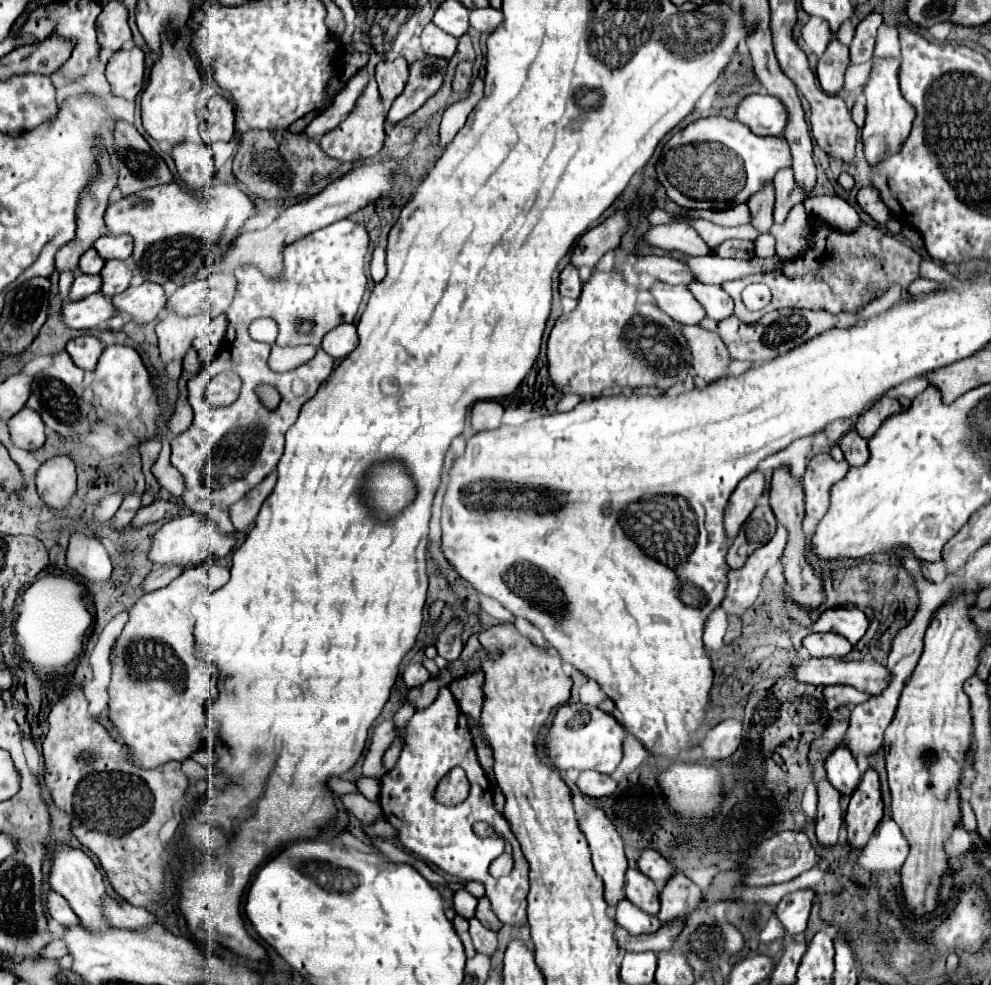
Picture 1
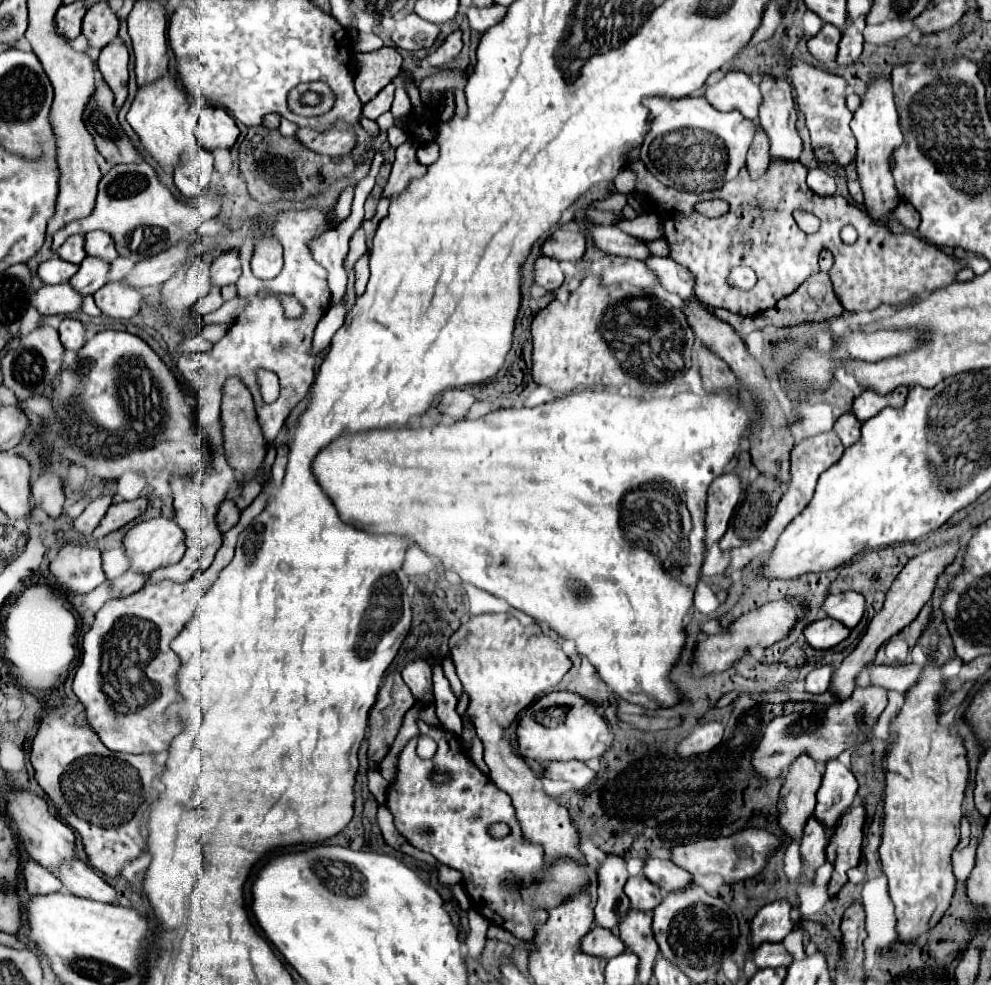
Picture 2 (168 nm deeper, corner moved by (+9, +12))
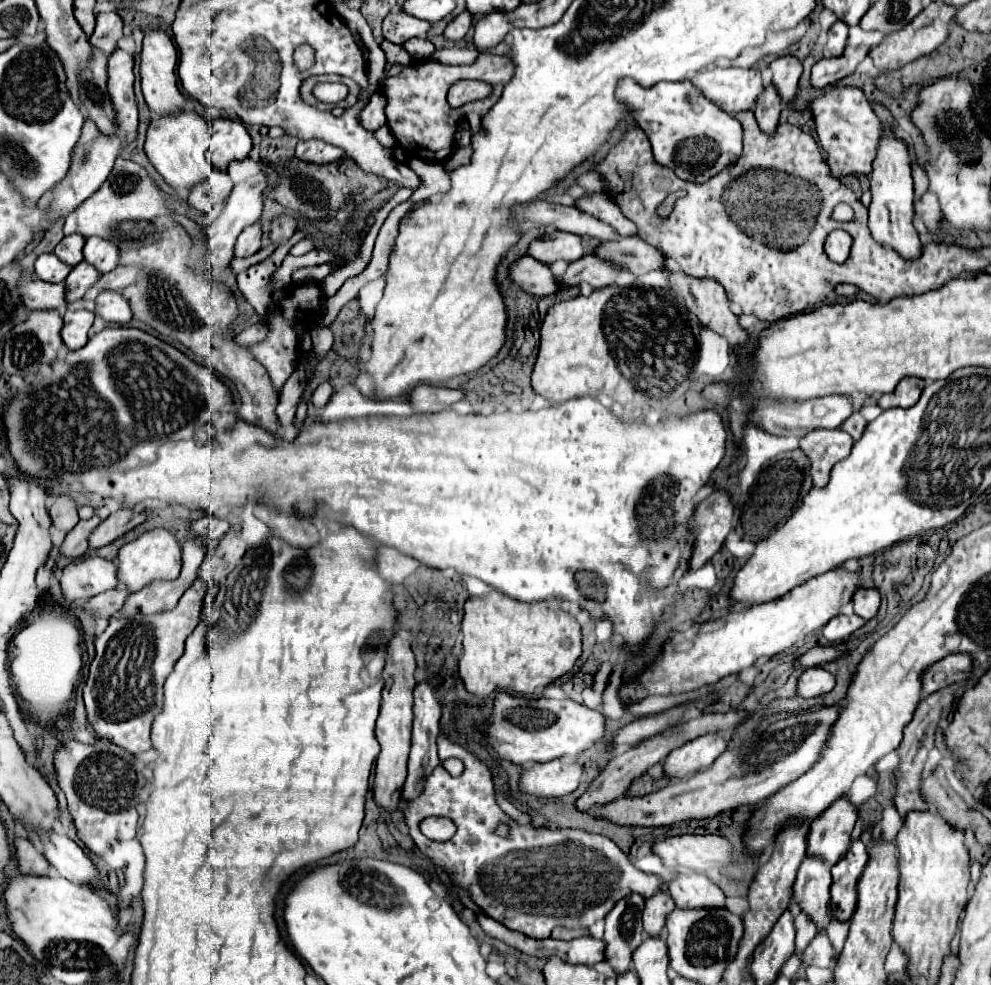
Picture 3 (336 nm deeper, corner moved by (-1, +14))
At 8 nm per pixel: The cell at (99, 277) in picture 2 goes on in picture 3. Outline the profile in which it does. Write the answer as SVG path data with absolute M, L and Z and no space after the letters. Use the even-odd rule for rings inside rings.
M81 261L79 265L75 265L75 267L71 269L71 273L69 273L67 279L65 279L65 299L67 299L69 303L81 299L81 297L85 295L85 291L87 291L99 277L101 277L101 273L99 273L93 265Z

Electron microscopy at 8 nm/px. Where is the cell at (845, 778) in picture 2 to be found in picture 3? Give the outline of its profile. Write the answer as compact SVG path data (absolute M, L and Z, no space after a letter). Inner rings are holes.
M837 799L823 815L811 821L807 831L807 857L821 857L833 867L851 845L851 831L857 821L855 807L845 799Z

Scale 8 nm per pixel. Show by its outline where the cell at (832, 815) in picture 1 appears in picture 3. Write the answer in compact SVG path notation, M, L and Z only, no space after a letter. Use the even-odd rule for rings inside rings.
M807 857L797 873L793 883L793 901L799 905L817 929L827 929L829 925L829 887L831 887L831 869L813 857Z

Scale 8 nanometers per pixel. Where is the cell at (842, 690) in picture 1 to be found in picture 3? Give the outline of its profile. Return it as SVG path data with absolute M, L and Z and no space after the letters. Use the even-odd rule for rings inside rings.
M813 667L813 669L805 669L797 679L795 695L803 699L811 699L829 693L833 687L835 687L835 677L823 667Z

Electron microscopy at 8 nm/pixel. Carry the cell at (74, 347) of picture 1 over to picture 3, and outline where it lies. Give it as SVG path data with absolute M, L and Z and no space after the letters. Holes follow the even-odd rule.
M77 309L77 311L67 311L63 317L63 329L61 329L61 337L63 343L73 351L73 349L81 349L87 343L87 333L93 325L93 317L95 313L85 311L85 309Z

